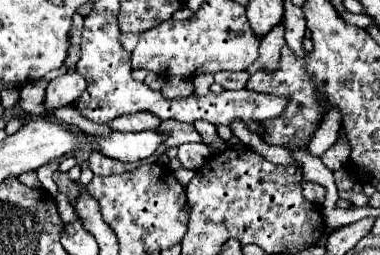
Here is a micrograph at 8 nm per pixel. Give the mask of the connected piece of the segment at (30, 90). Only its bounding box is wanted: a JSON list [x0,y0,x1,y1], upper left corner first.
[16,79,52,117]

